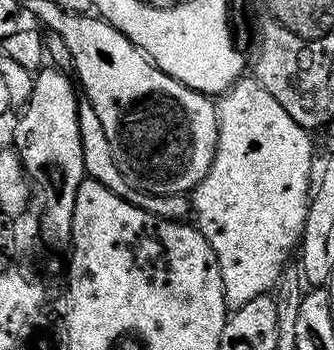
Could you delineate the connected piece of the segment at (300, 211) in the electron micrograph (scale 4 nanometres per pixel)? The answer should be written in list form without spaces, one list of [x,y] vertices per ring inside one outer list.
[[[251,76],[241,78],[227,94],[219,99],[218,113],[220,115],[220,147],[216,150],[216,160],[212,165],[212,170],[206,176],[206,180],[202,180],[202,184],[196,187],[190,201],[196,205],[197,220],[195,219],[195,221],[198,223],[198,228],[206,236],[206,240],[214,248],[214,252],[220,261],[226,301],[233,311],[237,311],[241,310],[246,304],[250,304],[250,300],[258,300],[263,294],[275,291],[285,266],[293,261],[295,254],[292,253],[295,250],[297,253],[301,249],[308,225],[310,195],[314,190],[314,178],[312,182],[312,138],[308,135],[311,133],[298,121],[297,115],[295,118],[262,83],[255,82]]]

